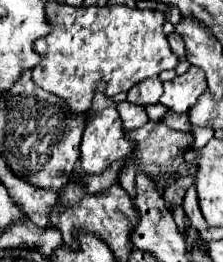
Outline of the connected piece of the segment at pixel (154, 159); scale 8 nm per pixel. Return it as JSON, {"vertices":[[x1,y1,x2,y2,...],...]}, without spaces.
{"vertices":[[161,120,159,122,147,122,143,128,137,128,137,130,129,130,125,134,129,140,135,142,135,150,133,150,133,156,127,164,123,164,123,168,119,170,119,184,123,186,123,190,135,198,135,176,137,174,147,174,151,180,155,180,157,176,163,178,165,182,165,188,169,186,171,182,171,174,175,174,177,178,183,178,183,176,195,176,195,164,187,164,183,160,183,152,187,150,187,146,191,144,191,134,181,134,177,130,171,130,167,128]]}

